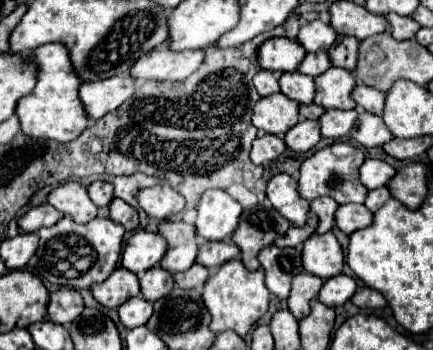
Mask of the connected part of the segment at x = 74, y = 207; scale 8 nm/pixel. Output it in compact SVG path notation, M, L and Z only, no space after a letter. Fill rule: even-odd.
M68 181L68 183L60 185L60 187L56 187L48 195L48 203L52 207L56 207L58 211L70 215L76 223L88 223L98 213L98 207L88 197L86 187L76 183L76 181Z

